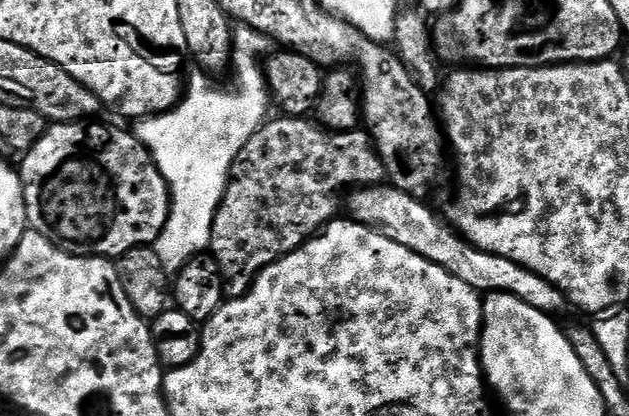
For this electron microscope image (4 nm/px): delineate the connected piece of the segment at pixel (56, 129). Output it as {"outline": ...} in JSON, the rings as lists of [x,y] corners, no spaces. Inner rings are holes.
{"outline":[[[82,121],[80,123],[55,123],[52,124],[35,141],[30,151],[24,152],[25,159],[19,166],[21,184],[25,186],[25,208],[29,218],[28,226],[34,231],[43,233],[48,239],[53,240],[64,251],[71,251],[74,255],[92,255],[94,257],[119,257],[136,247],[147,247],[156,244],[159,233],[169,220],[169,205],[171,196],[169,185],[163,173],[159,171],[153,160],[153,154],[140,143],[132,130],[124,131],[121,127],[112,127],[109,123],[97,123],[98,121]]]}

